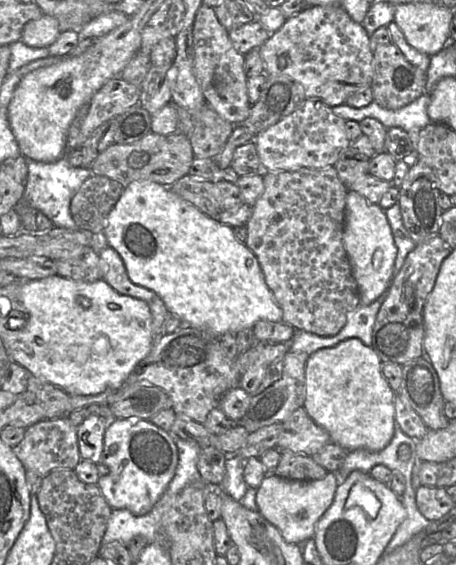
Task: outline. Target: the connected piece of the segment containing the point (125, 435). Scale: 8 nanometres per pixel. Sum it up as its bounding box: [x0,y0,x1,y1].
[97,419,178,516]

